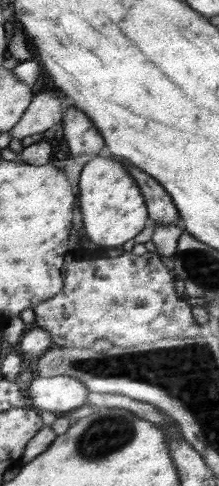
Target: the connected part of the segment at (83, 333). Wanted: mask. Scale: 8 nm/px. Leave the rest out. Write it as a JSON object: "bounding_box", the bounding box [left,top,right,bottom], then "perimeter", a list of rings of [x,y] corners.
{"bounding_box":[33,249,200,349],"perimeter":[[[128,249],[118,257],[78,259],[67,253],[64,289],[33,307],[33,325],[49,331],[53,345],[77,349],[91,348],[98,339],[108,339],[114,347],[134,347],[160,339],[197,337],[200,327],[192,319],[193,307],[178,301],[172,275],[162,267],[158,254],[134,255]]]}

